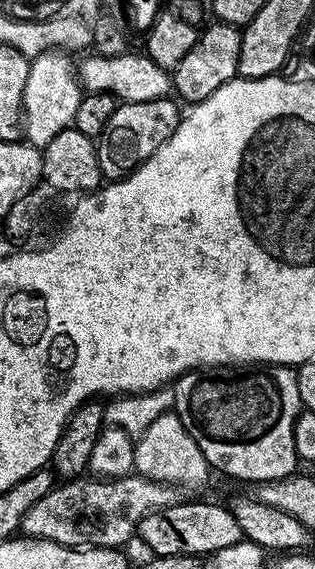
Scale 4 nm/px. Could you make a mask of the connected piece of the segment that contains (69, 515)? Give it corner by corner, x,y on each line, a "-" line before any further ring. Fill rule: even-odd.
136,473
122,479
82,477
70,479
54,486
47,497
35,501
23,517
20,534
31,539
55,541
64,547
124,548
124,543
136,536
139,521
151,512
179,502
179,491
166,483
144,479

